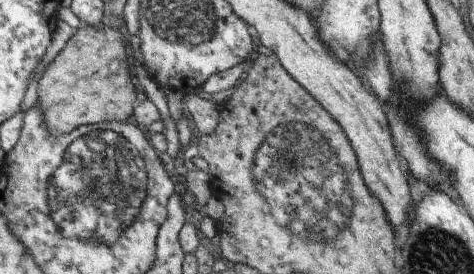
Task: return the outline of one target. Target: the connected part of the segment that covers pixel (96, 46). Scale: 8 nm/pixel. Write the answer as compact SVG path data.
M81 25L67 46L48 65L38 83L38 104L47 117L47 126L55 135L70 133L82 125L96 125L108 121L126 121L135 113L136 87L130 75L130 63L126 53L126 41L118 28L108 26Z

